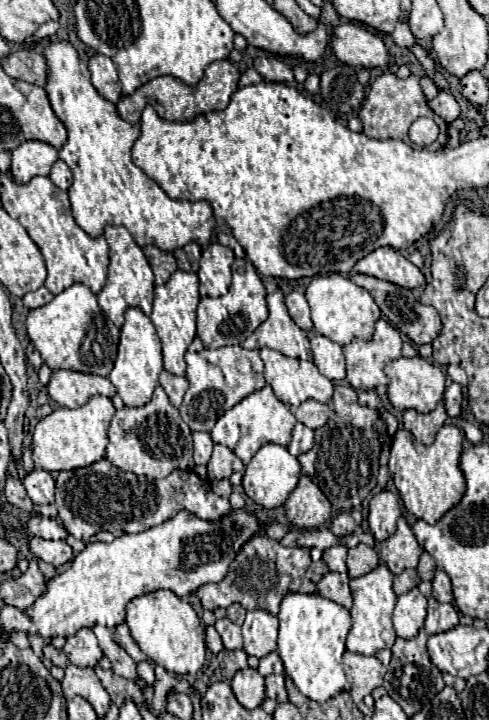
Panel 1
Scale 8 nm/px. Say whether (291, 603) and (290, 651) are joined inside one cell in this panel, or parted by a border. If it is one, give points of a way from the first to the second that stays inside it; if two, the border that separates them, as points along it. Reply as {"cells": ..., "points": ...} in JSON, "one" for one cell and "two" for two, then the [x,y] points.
{"cells":"one","points":[[291,633]]}

